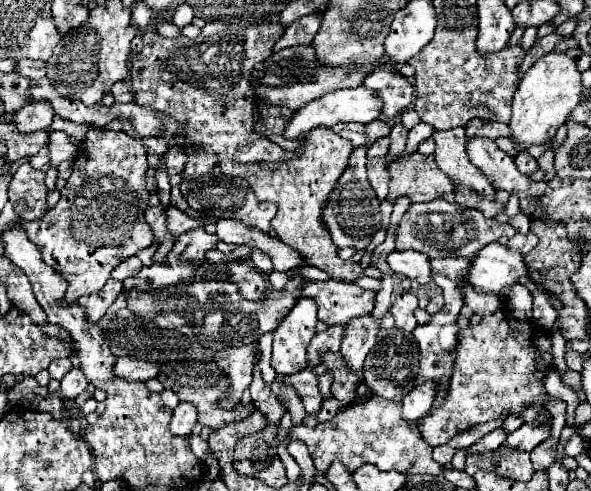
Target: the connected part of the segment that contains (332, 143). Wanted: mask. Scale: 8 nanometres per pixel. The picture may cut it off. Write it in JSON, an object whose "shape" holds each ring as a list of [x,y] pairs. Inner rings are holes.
{"shape":[[[315,127],[305,139],[301,139],[301,147],[297,149],[297,155],[275,163],[273,167],[267,165],[239,165],[233,161],[221,161],[221,169],[225,175],[231,177],[245,177],[251,189],[255,191],[257,199],[273,199],[277,203],[277,215],[273,217],[273,229],[277,231],[277,237],[301,253],[301,257],[323,271],[327,271],[335,281],[355,283],[357,277],[363,275],[361,263],[355,263],[353,259],[343,261],[337,255],[337,247],[333,245],[329,231],[325,229],[321,221],[321,211],[325,207],[325,201],[329,193],[333,191],[339,175],[345,171],[349,157],[353,153],[351,141],[339,137],[335,131],[325,127]]]}

